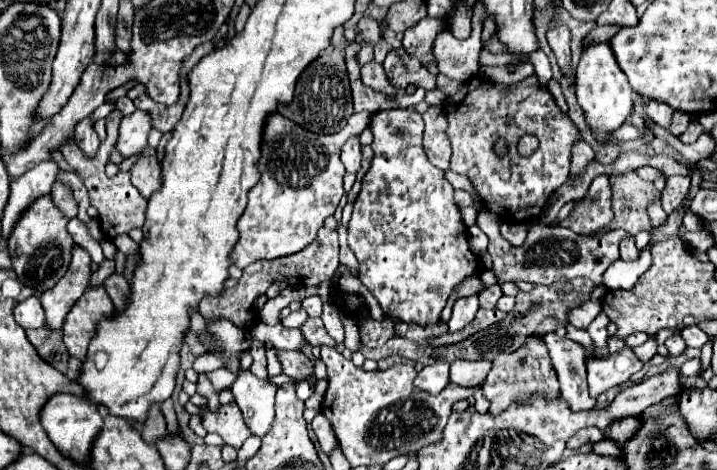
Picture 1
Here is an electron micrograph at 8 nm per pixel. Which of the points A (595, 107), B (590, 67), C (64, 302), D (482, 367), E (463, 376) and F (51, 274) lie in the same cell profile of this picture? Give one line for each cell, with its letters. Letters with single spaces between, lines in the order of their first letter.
A B
C
D E
F

